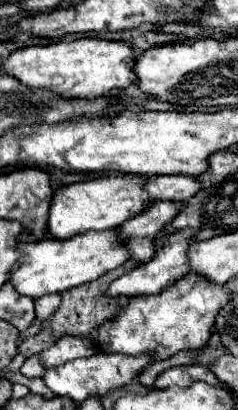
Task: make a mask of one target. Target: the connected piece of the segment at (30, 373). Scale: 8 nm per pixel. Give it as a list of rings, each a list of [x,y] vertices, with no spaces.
[[[39,355],[28,358],[20,368],[21,373],[29,378],[41,378],[46,370]]]

